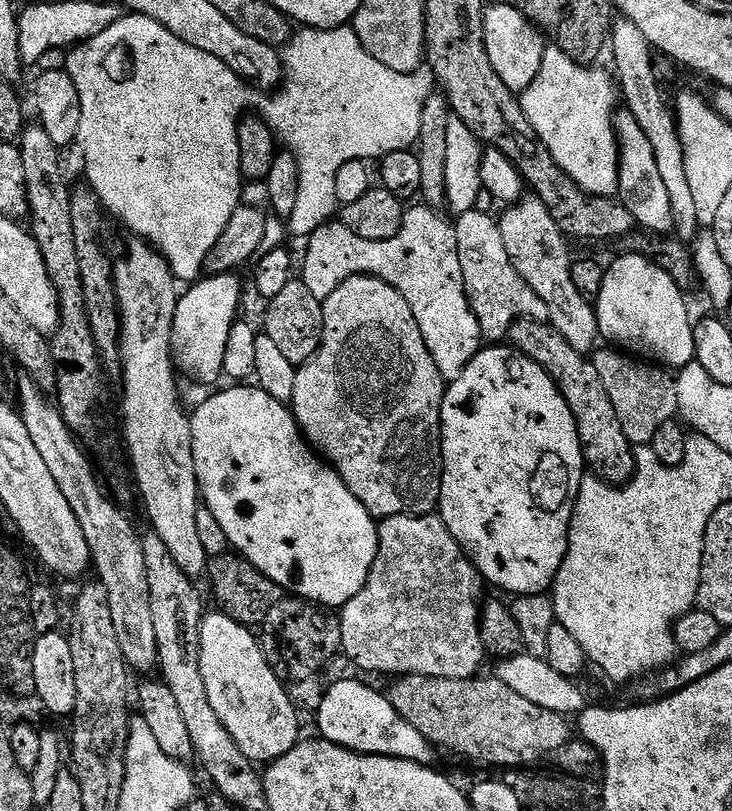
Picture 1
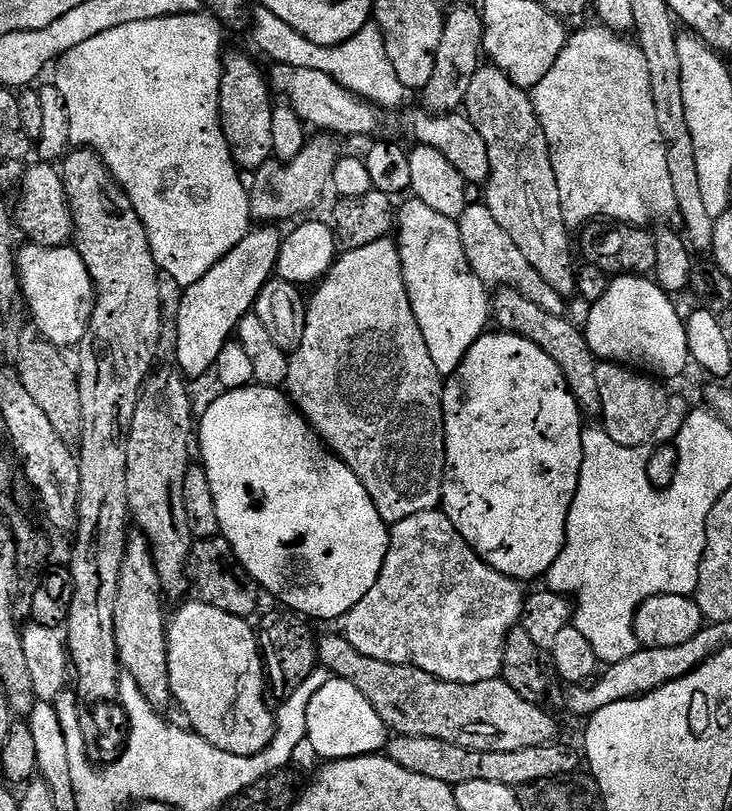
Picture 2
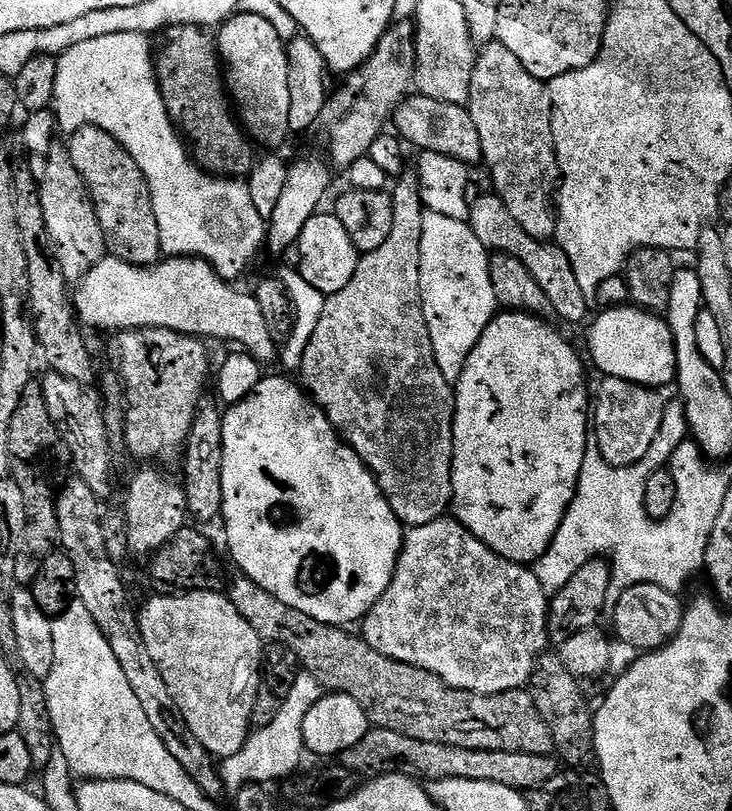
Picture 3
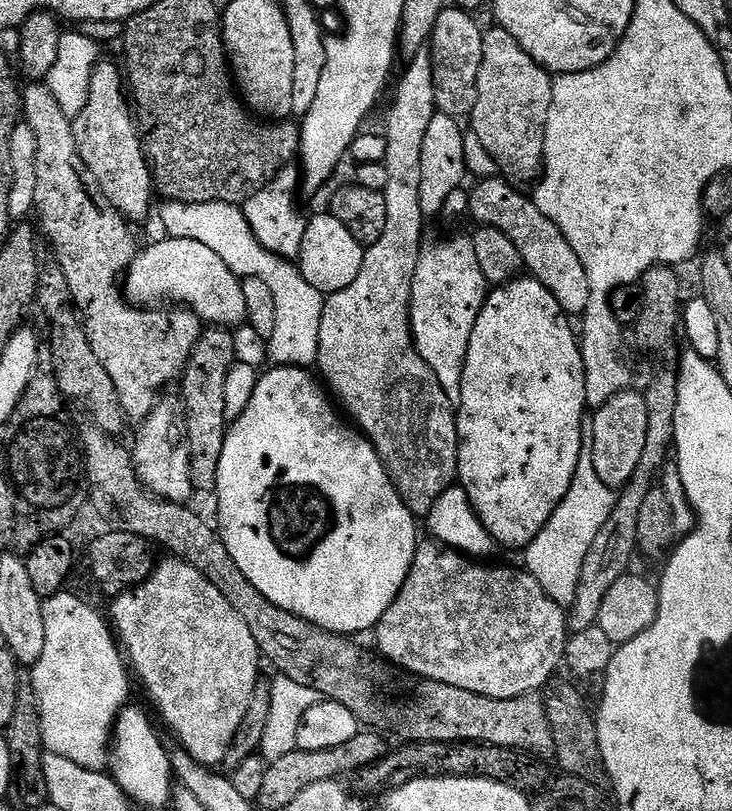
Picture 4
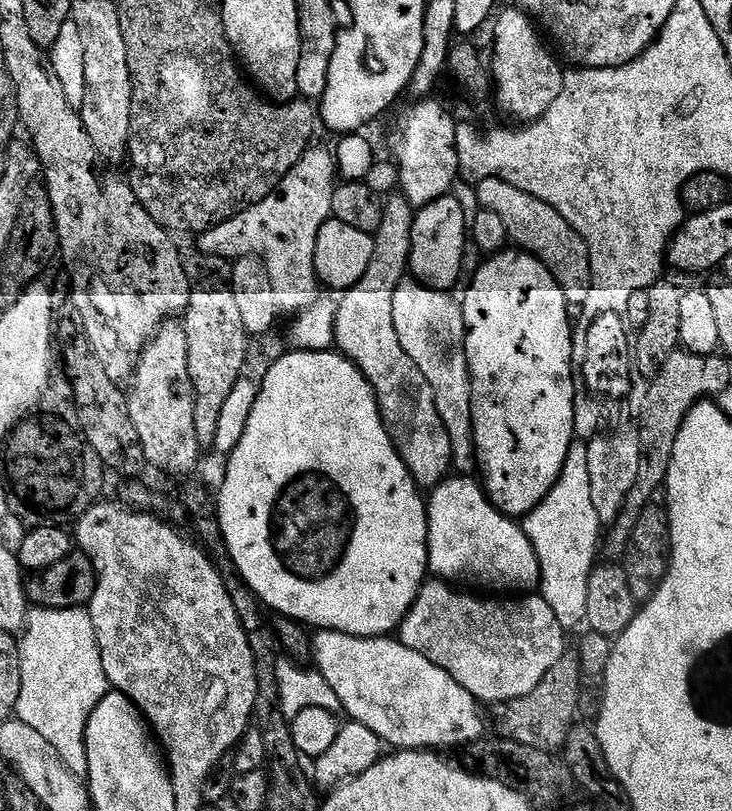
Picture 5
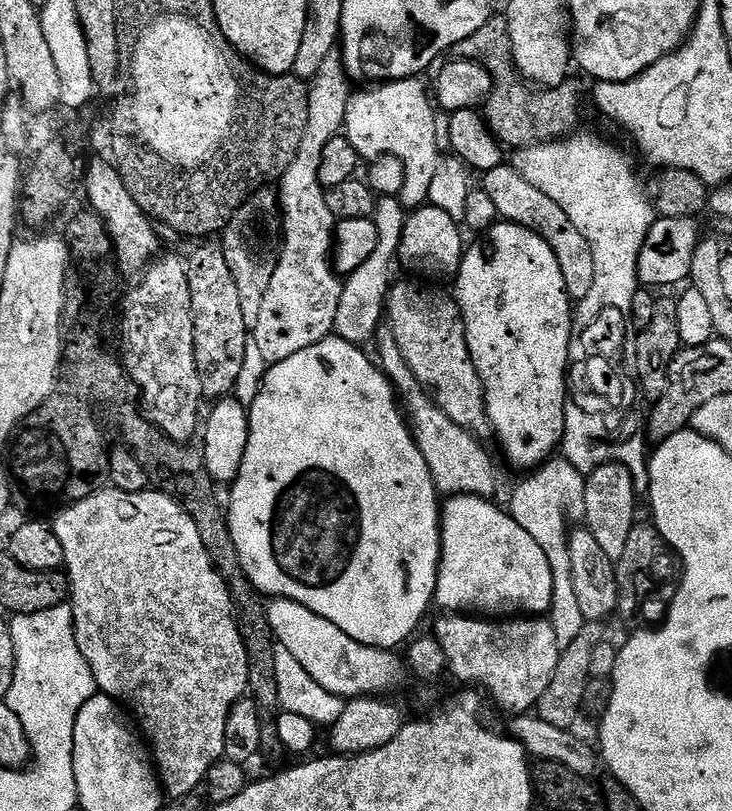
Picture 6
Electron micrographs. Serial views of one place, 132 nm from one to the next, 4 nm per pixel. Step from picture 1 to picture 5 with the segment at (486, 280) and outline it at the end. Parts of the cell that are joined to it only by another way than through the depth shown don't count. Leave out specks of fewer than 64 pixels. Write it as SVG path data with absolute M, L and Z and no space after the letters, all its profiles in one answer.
M493 176L479 181L475 190L480 207L502 218L509 241L517 249L530 253L548 267L558 286L562 286L569 305L583 306L586 298L590 298L592 267L586 242L572 229L570 222L566 222L566 218L562 218L562 214L558 214L554 206L526 194L526 190L518 190L518 186L510 186L510 182L502 182Z

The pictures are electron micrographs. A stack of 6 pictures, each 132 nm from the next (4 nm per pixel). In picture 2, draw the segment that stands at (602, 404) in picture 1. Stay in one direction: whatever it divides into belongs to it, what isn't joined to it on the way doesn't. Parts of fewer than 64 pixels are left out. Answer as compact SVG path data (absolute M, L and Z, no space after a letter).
M505 288L497 296L500 297L497 300L495 297L490 304L495 327L501 332L526 338L534 342L534 346L542 346L542 350L546 350L546 354L550 354L550 358L558 362L570 390L576 395L581 413L585 417L599 417L602 410L602 394L598 394L598 374L596 373L598 361L596 355L590 350L588 339L585 338L583 331L579 327L575 328L564 316L546 314L546 310L538 306L538 302L530 302L530 298L526 298L526 294L518 290Z

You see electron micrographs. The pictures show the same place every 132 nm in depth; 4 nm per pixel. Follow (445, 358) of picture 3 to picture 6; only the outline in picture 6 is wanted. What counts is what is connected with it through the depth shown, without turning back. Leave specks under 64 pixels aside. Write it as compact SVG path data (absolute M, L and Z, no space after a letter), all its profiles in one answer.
M381 327L374 340L376 344L380 343L378 364L384 375L392 381L393 385L401 389L404 387L408 391L406 416L410 421L412 437L416 439L418 450L422 450L422 458L426 458L426 466L430 466L430 474L437 493L444 498L449 496L495 497L496 464L492 461L491 454L484 450L483 446L476 441L479 439L467 428L450 422L450 418L446 418L443 410L426 395L418 378L414 378L407 362L402 358L391 327Z

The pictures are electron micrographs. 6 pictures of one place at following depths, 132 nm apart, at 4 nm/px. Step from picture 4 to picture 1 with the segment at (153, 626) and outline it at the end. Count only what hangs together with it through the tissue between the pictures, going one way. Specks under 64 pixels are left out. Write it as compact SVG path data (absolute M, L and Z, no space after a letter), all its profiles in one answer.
M219 610L209 611L200 624L200 665L202 679L206 682L206 694L210 697L214 714L218 714L222 726L226 726L230 738L234 738L238 750L242 750L246 758L250 758L257 766L267 766L273 760L290 754L290 750L294 750L294 746L301 743L300 716L284 689L285 681L281 673L272 669L273 661L266 655L257 633L255 636L252 632L255 631L249 625L239 624Z

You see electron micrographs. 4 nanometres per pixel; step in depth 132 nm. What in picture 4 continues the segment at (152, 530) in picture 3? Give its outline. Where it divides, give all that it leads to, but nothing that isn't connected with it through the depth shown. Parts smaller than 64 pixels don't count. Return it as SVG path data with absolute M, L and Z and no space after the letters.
M179 395L157 400L149 415L139 425L136 445L131 445L132 464L145 489L157 500L169 500L171 504L188 504L194 496L190 478L190 454L184 439L184 410Z

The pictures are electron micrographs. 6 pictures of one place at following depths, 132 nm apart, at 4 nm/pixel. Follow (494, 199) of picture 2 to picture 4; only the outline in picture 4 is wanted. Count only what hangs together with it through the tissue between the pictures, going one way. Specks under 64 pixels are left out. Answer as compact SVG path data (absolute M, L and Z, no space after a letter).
M499 26L489 27L482 42L482 66L478 70L476 101L470 117L471 135L482 142L486 154L505 177L539 177L544 167L544 127L552 101L552 81L548 69L541 68Z

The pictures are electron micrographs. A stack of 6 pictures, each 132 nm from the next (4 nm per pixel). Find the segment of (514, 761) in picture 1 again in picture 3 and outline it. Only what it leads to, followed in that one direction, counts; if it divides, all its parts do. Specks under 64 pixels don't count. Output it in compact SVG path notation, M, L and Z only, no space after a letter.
M236 574L236 577L229 582L228 588L226 587L226 595L228 601L234 606L234 610L238 610L238 614L242 614L242 618L246 618L246 622L250 622L250 626L254 626L254 630L260 635L261 641L267 642L269 645L271 645L270 643L280 643L276 645L283 646L287 651L293 652L296 656L297 665L299 665L303 671L309 672L314 678L318 678L318 682L329 693L341 692L350 698L354 698L354 702L358 702L358 706L362 706L362 710L368 715L369 725L377 728L385 728L386 730L398 730L398 734L406 734L406 738L422 738L422 742L442 742L446 746L462 746L466 750L510 750L518 754L553 755L554 749L552 739L550 738L550 729L546 726L546 722L542 722L542 714L538 714L538 706L534 706L534 698L532 697L531 691L525 690L524 688L515 688L509 692L490 694L487 696L486 694L478 694L477 692L458 690L454 686L442 682L442 678L438 678L418 666L403 664L394 658L386 658L386 654L378 654L378 650L374 650L374 646L370 646L364 641L363 635L356 633L355 636L352 630L349 630L347 627L323 624L314 618L310 618L310 614L302 614L302 610L294 610L294 606L286 606L286 602L278 602L278 598L274 598L274 594L262 590L262 586L258 586L249 576L243 574Z

